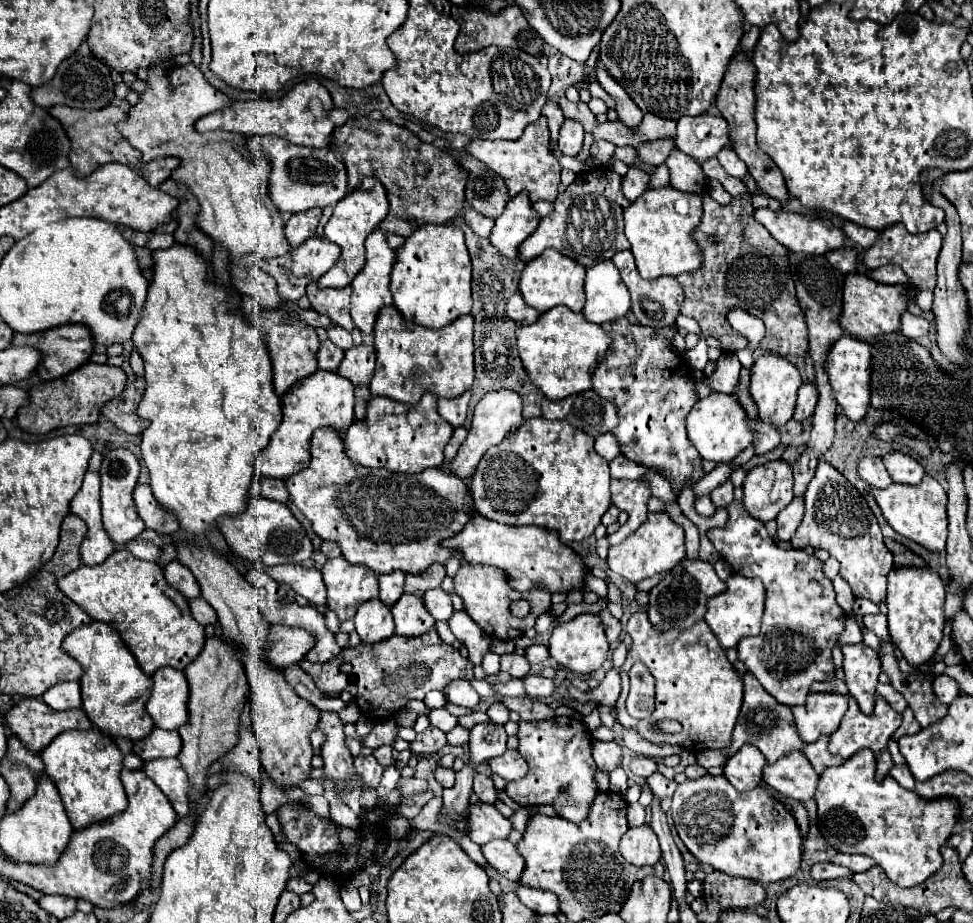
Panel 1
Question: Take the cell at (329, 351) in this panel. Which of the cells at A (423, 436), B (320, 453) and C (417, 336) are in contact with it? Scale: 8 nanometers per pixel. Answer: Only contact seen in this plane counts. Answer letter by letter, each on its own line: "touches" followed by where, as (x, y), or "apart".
A: apart
B: apart
C: apart

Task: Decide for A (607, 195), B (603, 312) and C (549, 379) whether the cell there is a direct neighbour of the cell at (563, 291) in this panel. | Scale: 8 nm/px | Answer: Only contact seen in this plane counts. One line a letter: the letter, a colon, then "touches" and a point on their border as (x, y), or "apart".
A: touches (561, 254)
B: touches (584, 290)
C: touches (562, 305)

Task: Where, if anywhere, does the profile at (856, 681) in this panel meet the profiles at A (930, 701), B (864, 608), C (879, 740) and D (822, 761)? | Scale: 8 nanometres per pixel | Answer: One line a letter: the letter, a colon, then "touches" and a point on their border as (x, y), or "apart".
A: touches (880, 661)
B: apart
C: touches (859, 707)
D: apart

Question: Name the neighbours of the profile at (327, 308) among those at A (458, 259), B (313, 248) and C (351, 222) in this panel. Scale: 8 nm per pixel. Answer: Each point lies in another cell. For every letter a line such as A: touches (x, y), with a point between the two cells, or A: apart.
A: apart
B: touches (308, 285)
C: touches (331, 287)

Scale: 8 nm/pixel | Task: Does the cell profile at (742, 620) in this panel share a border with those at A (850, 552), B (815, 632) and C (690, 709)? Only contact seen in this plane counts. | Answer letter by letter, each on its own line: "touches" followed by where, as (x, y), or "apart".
A: apart
B: touches (762, 608)
C: touches (713, 634)

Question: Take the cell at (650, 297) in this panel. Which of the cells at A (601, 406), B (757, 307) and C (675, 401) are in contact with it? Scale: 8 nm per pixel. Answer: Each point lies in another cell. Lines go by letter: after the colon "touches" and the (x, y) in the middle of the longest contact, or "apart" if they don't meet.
A: apart
B: touches (683, 292)
C: touches (653, 327)

